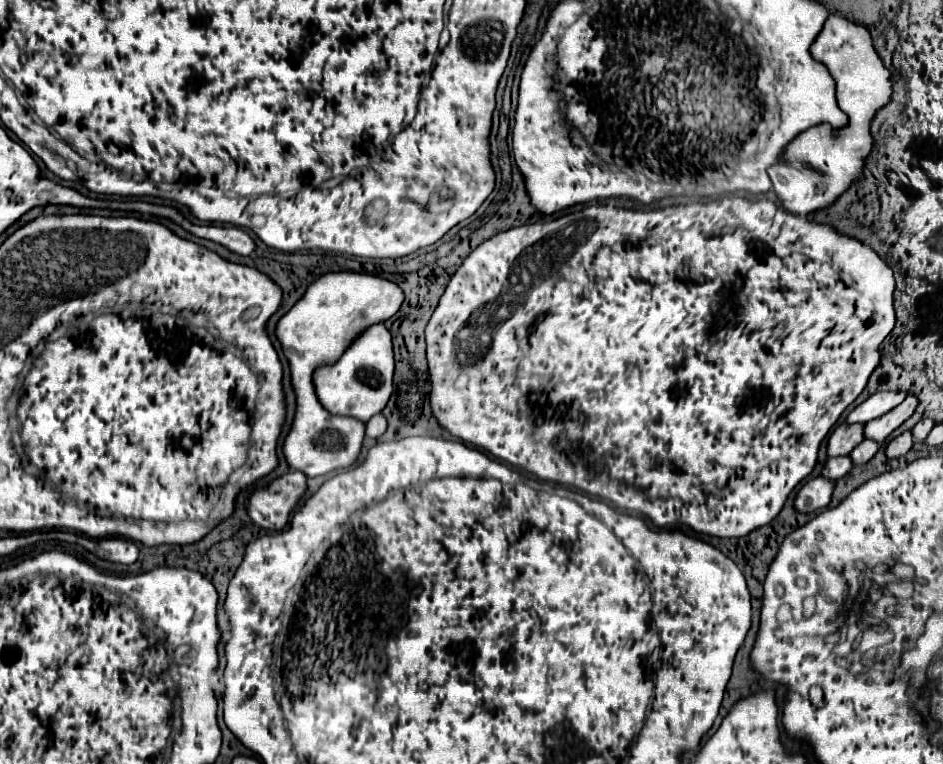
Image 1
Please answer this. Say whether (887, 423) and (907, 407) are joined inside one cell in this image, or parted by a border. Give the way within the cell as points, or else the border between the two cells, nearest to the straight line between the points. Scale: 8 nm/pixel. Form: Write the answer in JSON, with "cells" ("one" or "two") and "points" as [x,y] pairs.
{"cells":"one","points":[[897,416]]}

